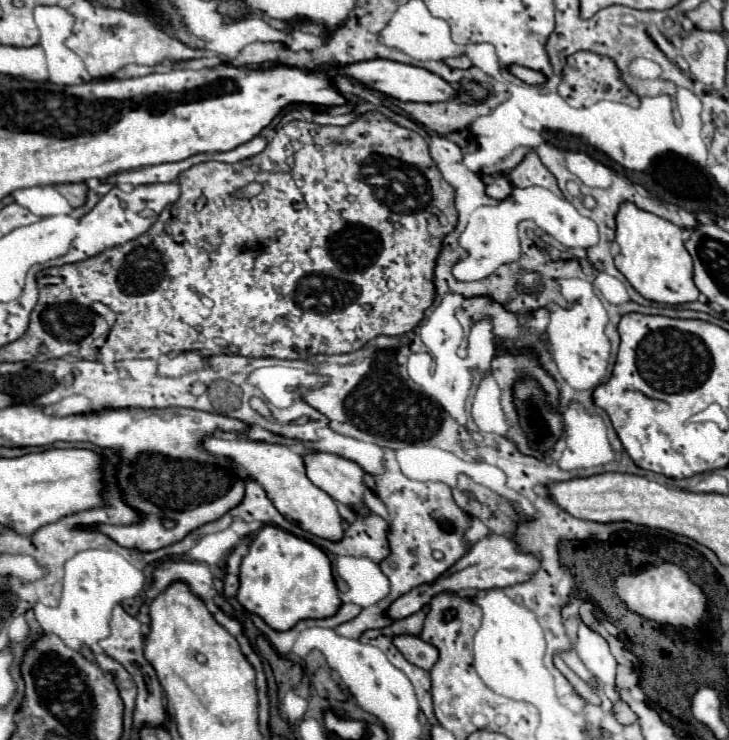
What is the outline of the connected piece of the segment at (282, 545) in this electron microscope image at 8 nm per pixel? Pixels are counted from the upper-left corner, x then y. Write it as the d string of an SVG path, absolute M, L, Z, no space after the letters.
M263 526L239 568L239 604L263 618L273 630L291 630L301 620L329 618L339 606L339 592L331 574L331 562L315 544L301 540L277 526Z

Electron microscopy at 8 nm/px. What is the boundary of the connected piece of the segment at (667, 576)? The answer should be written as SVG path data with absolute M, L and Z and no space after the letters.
M675 564L661 566L645 566L635 574L621 576L615 582L619 598L627 604L631 612L641 614L643 618L655 620L659 624L681 626L681 628L697 628L707 616L707 598L699 586L695 586L687 572Z

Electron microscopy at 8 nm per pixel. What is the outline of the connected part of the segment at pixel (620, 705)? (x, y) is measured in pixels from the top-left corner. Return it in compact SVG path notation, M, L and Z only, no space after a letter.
M619 700L613 710L615 710L615 714L617 714L617 718L619 718L621 724L633 724L633 722L637 722L637 714L631 712L631 708L623 700Z

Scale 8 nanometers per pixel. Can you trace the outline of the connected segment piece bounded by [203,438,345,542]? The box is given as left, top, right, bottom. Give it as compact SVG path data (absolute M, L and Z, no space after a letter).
M209 438L203 442L203 446L207 452L229 458L235 464L243 466L251 474L251 478L263 486L263 490L273 500L275 508L291 522L297 522L305 532L311 532L331 542L337 542L337 538L345 534L343 518L339 516L335 500L307 478L303 456L295 454L291 448L253 440L209 440Z

